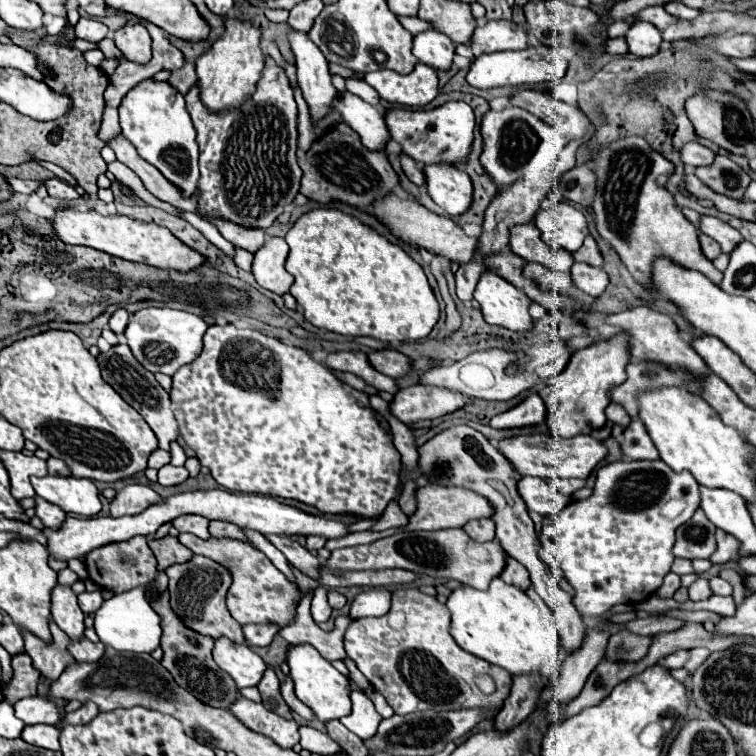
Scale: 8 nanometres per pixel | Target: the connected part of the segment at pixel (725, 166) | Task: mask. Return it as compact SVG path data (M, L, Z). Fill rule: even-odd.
M716 155L716 161L712 165L698 167L696 177L714 193L722 193L738 201L744 201L744 191L750 183L746 171L740 165L736 165L732 159L722 155Z

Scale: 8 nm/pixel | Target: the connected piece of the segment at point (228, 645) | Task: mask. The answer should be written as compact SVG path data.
M226 637L216 639L214 645L214 661L220 665L222 671L226 671L238 689L254 687L262 679L266 671L266 663L260 655L256 655L248 645L232 643Z

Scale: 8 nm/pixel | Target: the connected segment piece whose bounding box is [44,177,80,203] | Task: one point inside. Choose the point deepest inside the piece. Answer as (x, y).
(60, 190)

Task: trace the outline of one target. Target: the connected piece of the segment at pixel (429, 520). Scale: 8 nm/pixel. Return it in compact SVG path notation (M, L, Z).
M426 485L418 489L418 509L410 517L410 523L404 527L404 531L438 531L438 529L450 529L450 527L464 527L472 519L490 519L494 515L494 509L490 507L490 501L470 489L464 487L442 487L442 485Z

